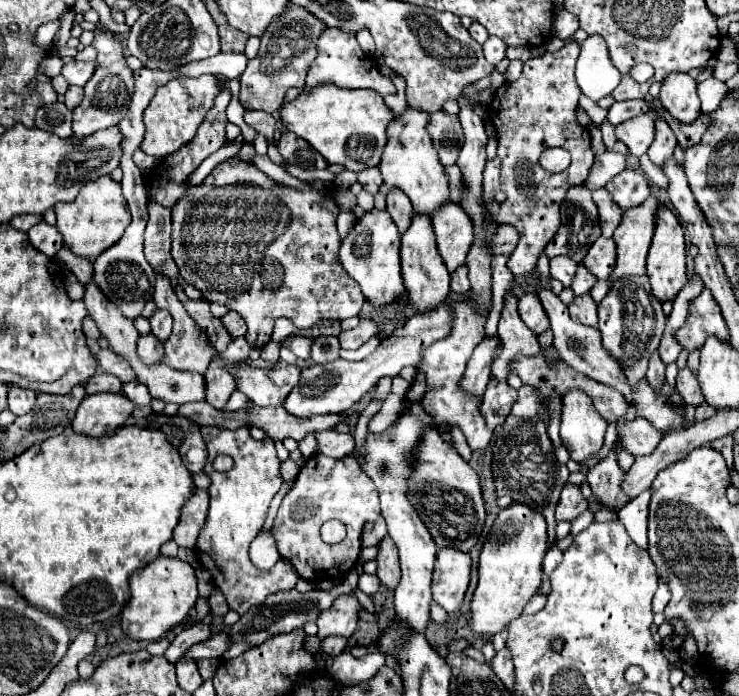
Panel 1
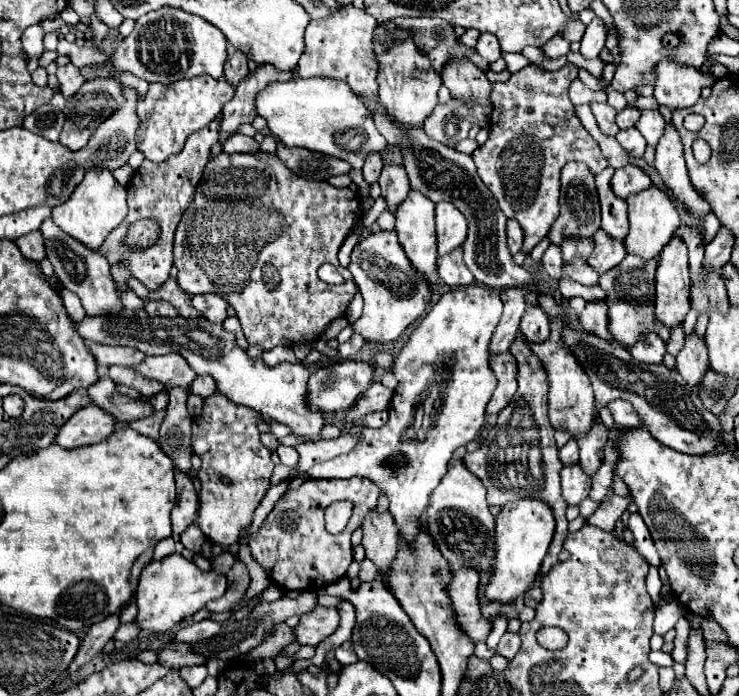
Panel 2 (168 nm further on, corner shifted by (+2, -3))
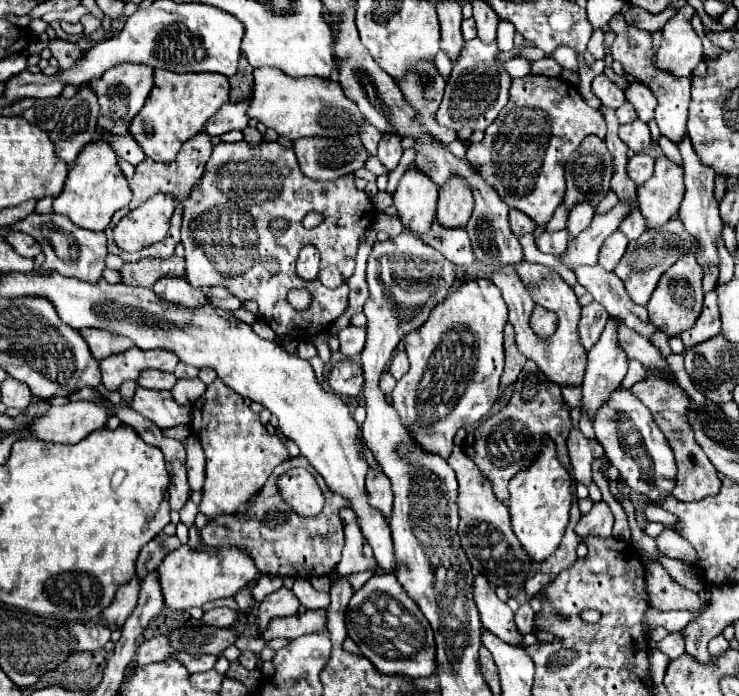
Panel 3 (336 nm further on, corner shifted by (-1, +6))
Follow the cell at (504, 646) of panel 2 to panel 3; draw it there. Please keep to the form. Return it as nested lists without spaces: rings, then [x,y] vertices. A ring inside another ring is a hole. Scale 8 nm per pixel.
[[[528,603],[520,605],[520,609],[518,609],[518,611],[516,611],[516,615],[514,615],[516,629],[518,629],[522,635],[530,635],[530,633],[534,631],[532,619],[534,619],[534,611],[530,609],[530,605],[528,605]]]

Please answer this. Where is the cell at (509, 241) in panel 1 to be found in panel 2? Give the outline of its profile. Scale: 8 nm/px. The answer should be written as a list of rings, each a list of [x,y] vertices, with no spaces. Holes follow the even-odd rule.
[[[507,220],[507,244],[511,254],[517,254],[523,246],[523,228],[517,224],[517,220]]]

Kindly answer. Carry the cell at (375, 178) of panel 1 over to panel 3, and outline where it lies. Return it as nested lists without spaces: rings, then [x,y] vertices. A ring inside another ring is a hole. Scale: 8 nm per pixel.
[[[364,123],[362,127],[360,127],[360,131],[358,131],[358,137],[360,137],[360,141],[362,141],[362,145],[366,147],[366,151],[368,151],[368,155],[370,157],[376,157],[376,147],[378,147],[378,143],[380,143],[380,131],[376,129],[376,127],[372,127],[370,123]]]

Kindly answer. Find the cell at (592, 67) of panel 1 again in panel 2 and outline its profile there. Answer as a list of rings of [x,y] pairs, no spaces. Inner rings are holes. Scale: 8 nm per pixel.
[[[593,18],[591,24],[587,26],[583,38],[581,38],[581,54],[585,58],[597,58],[601,48],[605,46],[605,36],[607,36],[607,28],[603,24],[601,18]]]

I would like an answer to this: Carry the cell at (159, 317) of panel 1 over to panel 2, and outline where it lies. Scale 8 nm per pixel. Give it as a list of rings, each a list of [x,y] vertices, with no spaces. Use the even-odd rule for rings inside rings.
[[[145,300],[145,312],[149,316],[167,316],[167,318],[179,314],[167,300]]]

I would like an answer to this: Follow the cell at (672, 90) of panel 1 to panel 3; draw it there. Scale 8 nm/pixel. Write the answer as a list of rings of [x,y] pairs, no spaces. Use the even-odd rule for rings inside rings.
[[[686,5],[664,25],[662,45],[652,61],[656,69],[670,71],[670,75],[692,77],[692,71],[702,61],[702,41],[690,25],[692,13],[694,9]]]

